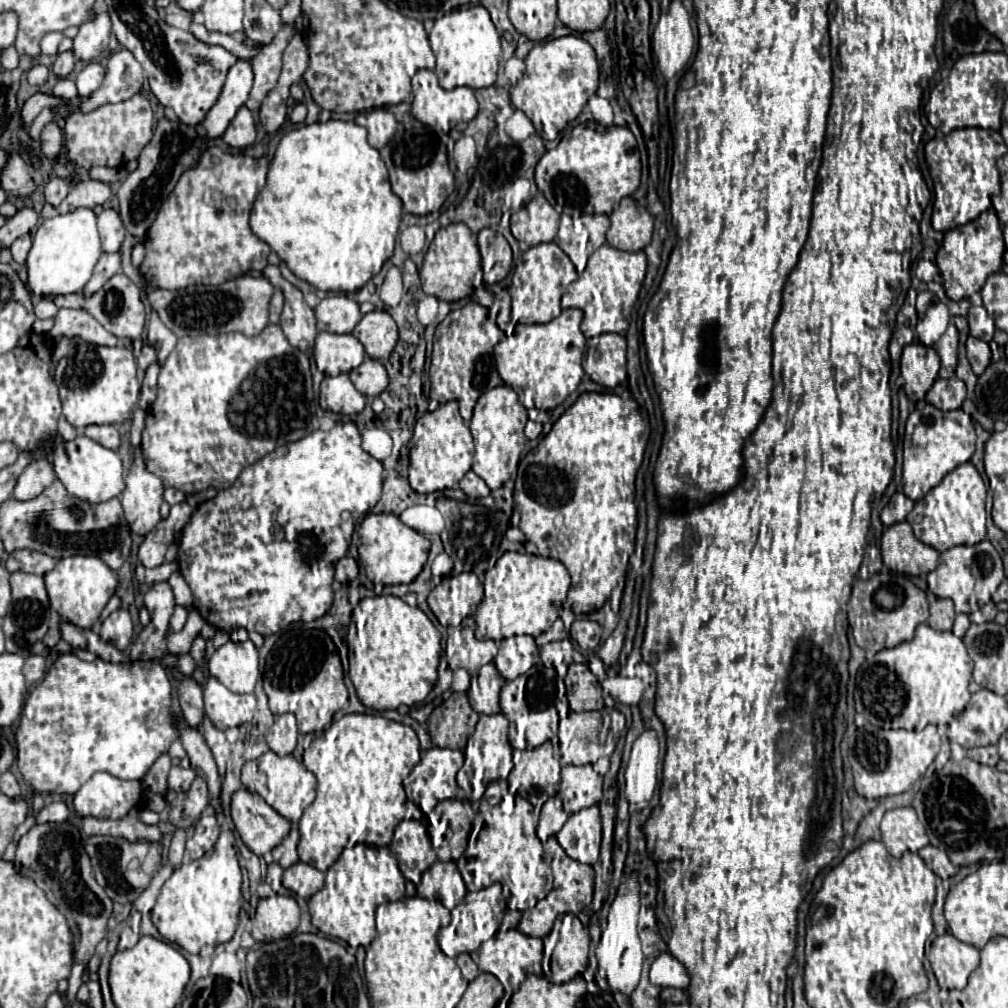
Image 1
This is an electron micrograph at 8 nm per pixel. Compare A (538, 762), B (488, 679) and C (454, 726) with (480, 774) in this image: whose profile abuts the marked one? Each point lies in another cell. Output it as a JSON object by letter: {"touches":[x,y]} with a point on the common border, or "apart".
{"A":{"touches":[512,766]},"B":{"touches":[488,714]},"C":{"touches":[472,732]}}

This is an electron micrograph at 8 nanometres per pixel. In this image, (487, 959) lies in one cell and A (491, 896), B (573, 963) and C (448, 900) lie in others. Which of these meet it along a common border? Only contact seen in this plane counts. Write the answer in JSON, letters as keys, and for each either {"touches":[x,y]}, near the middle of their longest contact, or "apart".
{"A":{"touches":[483,943]},"B":{"touches":[542,957]},"C":"apart"}

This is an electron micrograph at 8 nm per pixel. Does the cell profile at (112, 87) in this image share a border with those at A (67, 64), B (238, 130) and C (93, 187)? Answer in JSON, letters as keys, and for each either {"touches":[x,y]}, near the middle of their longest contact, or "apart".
{"A":"apart","B":"apart","C":"apart"}

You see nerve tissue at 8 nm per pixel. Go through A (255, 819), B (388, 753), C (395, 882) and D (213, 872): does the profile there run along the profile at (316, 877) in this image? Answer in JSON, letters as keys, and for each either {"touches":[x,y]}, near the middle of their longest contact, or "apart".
{"A":"apart","B":{"touches":[312,866]},"C":{"touches":[320,888]},"D":"apart"}

